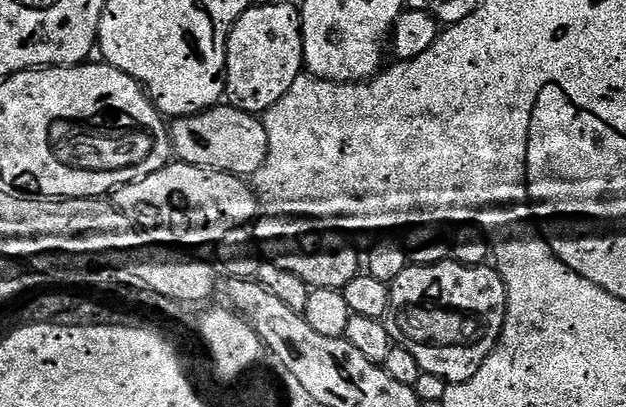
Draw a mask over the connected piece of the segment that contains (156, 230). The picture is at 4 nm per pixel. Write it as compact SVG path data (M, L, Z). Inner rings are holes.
M171 162L148 178L114 189L112 203L158 246L217 246L224 234L253 225L260 216L258 195L243 177L181 162Z

